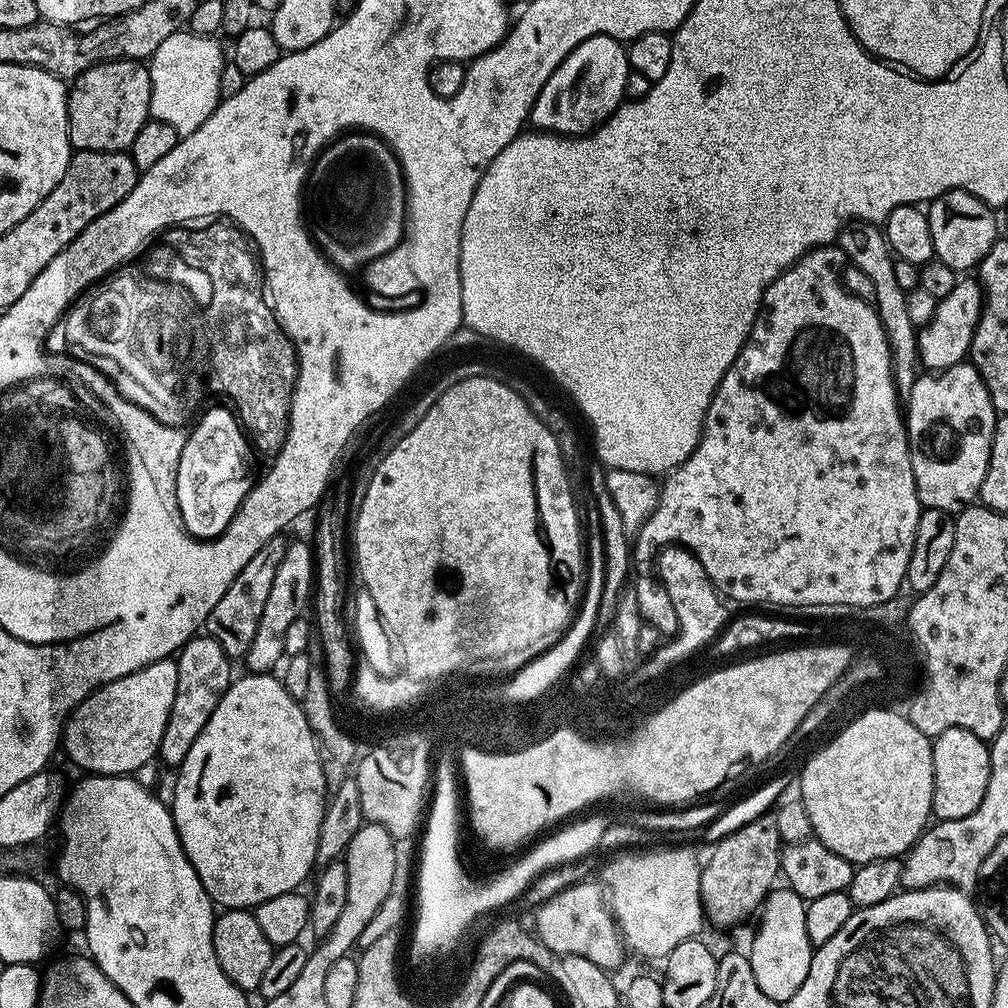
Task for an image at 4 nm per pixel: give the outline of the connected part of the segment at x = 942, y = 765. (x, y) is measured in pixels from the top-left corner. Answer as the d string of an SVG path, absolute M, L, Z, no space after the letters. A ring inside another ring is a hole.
M951 728L931 741L933 798L931 815L937 821L966 818L978 810L990 782L989 745L965 728Z

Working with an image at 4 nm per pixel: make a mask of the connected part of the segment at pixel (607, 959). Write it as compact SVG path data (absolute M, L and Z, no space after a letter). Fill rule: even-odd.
M585 880L574 884L540 904L535 912L535 935L557 956L590 958L594 966L605 970L613 970L623 962L626 945L616 926L605 889L599 881Z

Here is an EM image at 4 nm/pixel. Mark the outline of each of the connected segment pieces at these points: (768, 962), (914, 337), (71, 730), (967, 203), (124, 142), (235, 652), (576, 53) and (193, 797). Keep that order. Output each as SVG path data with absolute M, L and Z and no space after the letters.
M777 886L760 905L759 920L760 925L752 936L752 949L747 949L746 955L758 987L784 1006L798 994L802 982L806 982L806 974L810 974L814 946L806 934L806 901L792 888Z
M849 220L842 226L842 230L836 235L835 243L846 254L848 264L851 267L862 270L866 278L870 278L874 307L886 334L886 342L890 346L890 358L892 359L892 378L896 382L897 393L907 394L912 391L918 375L918 361L920 359L920 338L918 326L910 322L910 313L906 310L906 298L908 294L898 286L894 275L894 257L888 240L884 237L883 227L871 220Z
M175 659L159 660L153 664L139 668L136 672L126 674L108 684L101 684L72 709L62 729L62 748L83 771L97 776L127 776L139 773L143 764L157 759L162 734L166 730L166 722L170 710L174 706L174 694L178 686L178 666Z
M961 188L942 193L926 208L930 222L930 238L934 238L935 259L946 262L958 274L967 268L975 269L998 239L996 233L997 213L974 194Z
M105 60L75 77L68 94L68 133L73 149L82 152L123 152L131 149L138 130L150 119L150 74L138 60Z
M283 535L273 536L242 566L242 570L234 578L234 582L218 598L218 606L214 606L206 621L207 635L213 636L222 646L229 658L243 657L247 653L250 642L254 642L254 634L262 618L262 606L266 606L266 594L270 594L270 582L274 582L274 574L278 570L281 558L284 557L286 540Z
M609 36L586 38L561 62L558 70L550 74L546 86L538 94L530 113L530 124L533 129L541 132L555 132L558 136L583 136L601 124L611 121L618 109L625 103L626 82L629 74L628 50L621 41Z
M244 674L244 677L233 679L224 697L220 700L220 707L214 710L210 722L206 722L204 732L198 734L194 746L190 746L190 754L180 764L176 776L176 789L172 792L170 807L176 829L180 835L180 844L188 860L194 866L202 886L212 897L213 901L224 910L254 910L262 902L270 898L278 898L278 894L295 892L301 887L300 883L313 875L318 864L316 851L320 837L320 821L324 816L326 807L326 789L323 776L323 767L320 764L321 746L310 723L302 714L301 705L297 697L288 691L283 679L275 680L272 674Z

